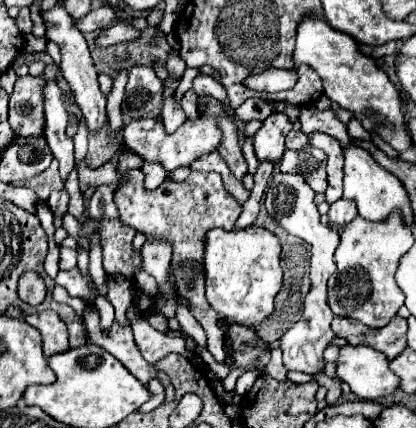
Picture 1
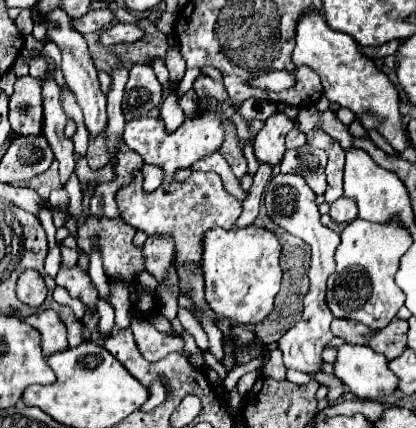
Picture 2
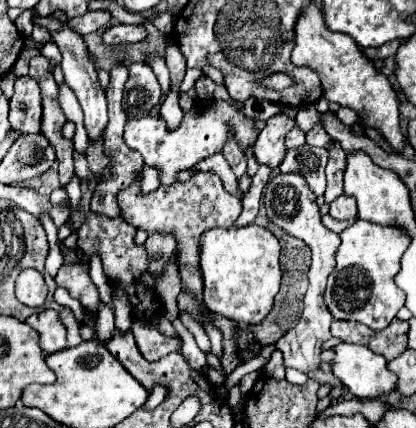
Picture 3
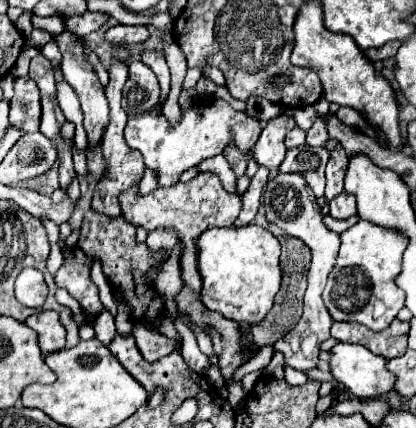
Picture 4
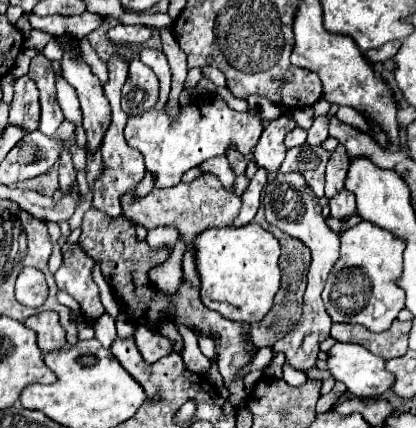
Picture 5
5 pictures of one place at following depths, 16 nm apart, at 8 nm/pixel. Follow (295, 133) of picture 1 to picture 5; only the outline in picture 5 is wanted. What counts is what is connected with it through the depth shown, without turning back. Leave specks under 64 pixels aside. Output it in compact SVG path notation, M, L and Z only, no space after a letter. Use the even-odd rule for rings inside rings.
M294 128L288 136L286 136L286 148L292 148L292 146L300 146L306 142L306 132L302 128Z

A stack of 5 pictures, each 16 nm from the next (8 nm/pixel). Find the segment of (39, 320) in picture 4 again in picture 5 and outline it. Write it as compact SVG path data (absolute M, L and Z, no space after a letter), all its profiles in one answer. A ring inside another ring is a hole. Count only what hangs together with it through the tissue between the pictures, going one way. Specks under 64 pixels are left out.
M40 312L34 314L30 318L26 318L24 322L28 328L32 328L38 334L38 346L42 350L42 354L48 354L52 350L64 348L66 344L66 332L58 322L56 312Z

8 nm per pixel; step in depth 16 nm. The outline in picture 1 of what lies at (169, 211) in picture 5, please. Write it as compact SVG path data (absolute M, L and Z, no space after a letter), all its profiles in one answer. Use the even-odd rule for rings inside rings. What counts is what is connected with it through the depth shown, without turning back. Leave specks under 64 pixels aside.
M132 168L126 172L124 182L114 194L114 204L120 210L120 222L134 228L136 232L146 234L146 240L168 240L172 244L170 270L176 278L176 292L188 302L188 310L202 324L208 334L208 352L218 364L226 362L226 352L222 344L222 330L218 328L218 312L208 304L204 288L204 248L206 232L212 228L232 230L238 220L242 206L236 198L224 188L222 176L218 172L192 172L184 182L166 180L156 190L144 188L144 172Z

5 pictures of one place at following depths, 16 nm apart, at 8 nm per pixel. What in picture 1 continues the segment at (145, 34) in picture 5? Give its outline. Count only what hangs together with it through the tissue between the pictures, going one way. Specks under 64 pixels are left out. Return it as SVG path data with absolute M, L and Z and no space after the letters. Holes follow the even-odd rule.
M118 22L118 24L110 26L110 28L104 28L104 30L96 36L96 46L106 48L106 46L112 46L112 44L118 44L118 42L124 42L124 40L132 40L132 38L136 38L136 36L138 36L138 32L136 32L130 24Z

